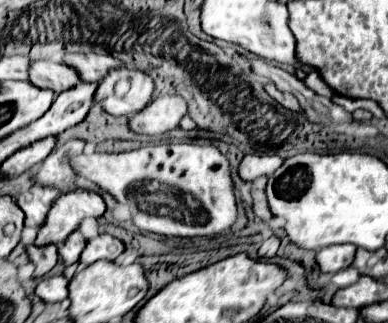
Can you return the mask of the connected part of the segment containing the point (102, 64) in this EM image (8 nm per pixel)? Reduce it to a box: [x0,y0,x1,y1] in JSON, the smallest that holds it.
[65,53,123,81]

